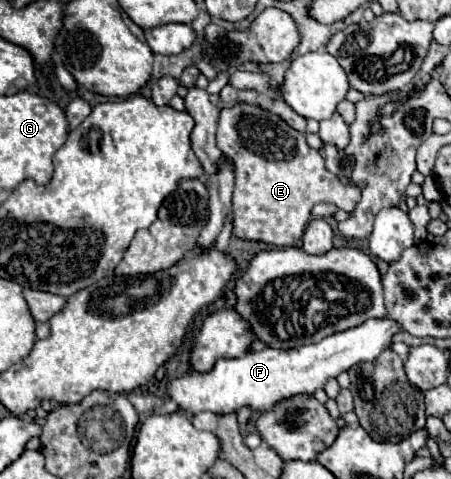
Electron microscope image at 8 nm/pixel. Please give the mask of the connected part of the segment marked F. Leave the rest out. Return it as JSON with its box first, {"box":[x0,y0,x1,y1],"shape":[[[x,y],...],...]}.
{"box":[169,317,401,414],"shape":[[[388,317],[373,318],[357,328],[327,336],[317,344],[291,350],[265,348],[259,352],[247,352],[241,358],[219,360],[211,372],[189,372],[183,378],[173,380],[169,384],[169,396],[181,406],[181,410],[191,410],[193,414],[203,410],[229,414],[237,412],[241,406],[251,406],[251,410],[265,412],[289,396],[313,394],[317,388],[323,388],[329,378],[337,378],[343,370],[349,370],[359,362],[375,360],[385,346],[389,348],[391,338],[401,330],[401,326]]]}

